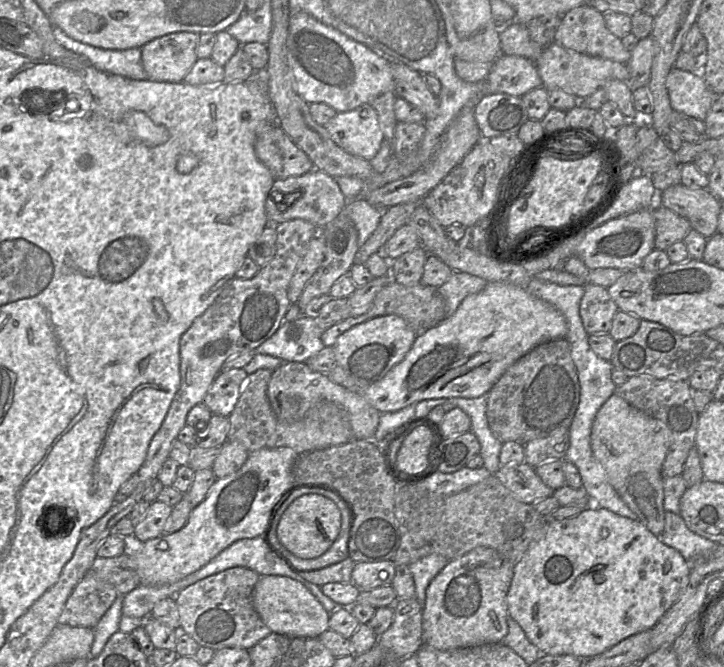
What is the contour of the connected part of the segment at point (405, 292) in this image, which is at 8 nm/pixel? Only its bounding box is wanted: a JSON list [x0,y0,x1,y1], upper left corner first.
[321,281,447,347]

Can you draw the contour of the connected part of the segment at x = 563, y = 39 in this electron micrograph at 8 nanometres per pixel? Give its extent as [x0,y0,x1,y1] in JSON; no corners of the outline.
[554,5,631,64]

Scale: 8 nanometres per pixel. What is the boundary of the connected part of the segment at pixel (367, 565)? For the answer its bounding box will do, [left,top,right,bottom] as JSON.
[352,560,396,590]

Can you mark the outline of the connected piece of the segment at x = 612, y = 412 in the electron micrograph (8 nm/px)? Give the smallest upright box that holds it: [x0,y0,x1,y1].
[591,393,670,538]

